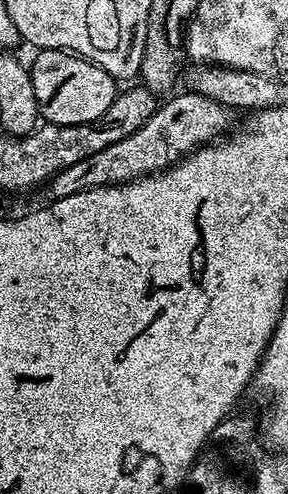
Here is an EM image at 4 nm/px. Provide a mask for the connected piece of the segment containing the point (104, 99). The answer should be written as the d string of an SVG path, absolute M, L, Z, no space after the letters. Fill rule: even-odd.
M42 49L30 61L34 83L34 99L38 99L40 116L50 125L77 125L90 123L114 103L118 82L101 65L78 57L66 49Z

